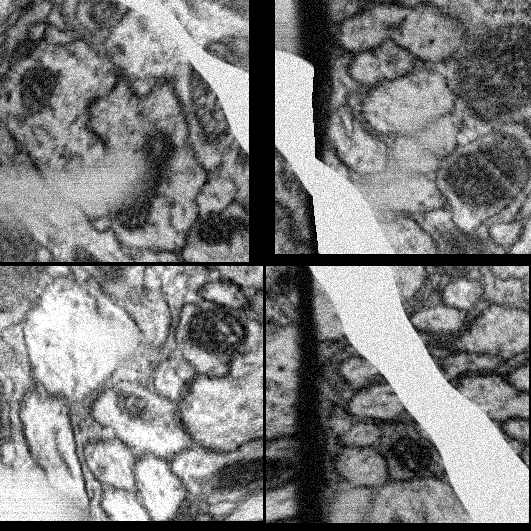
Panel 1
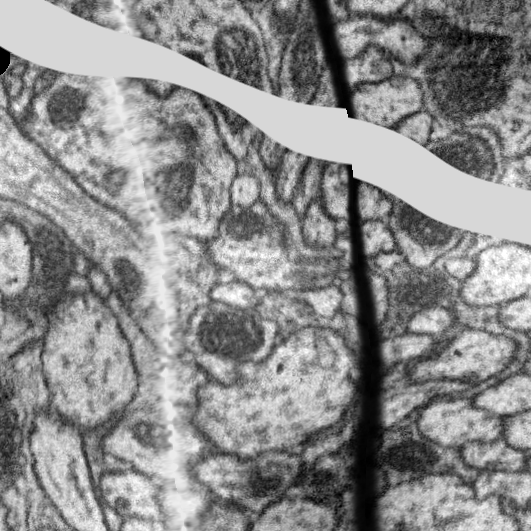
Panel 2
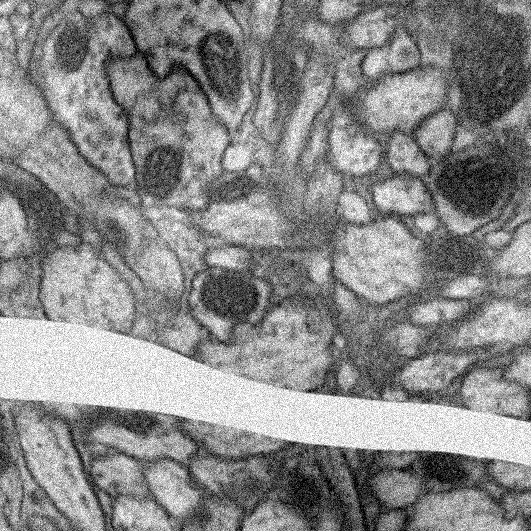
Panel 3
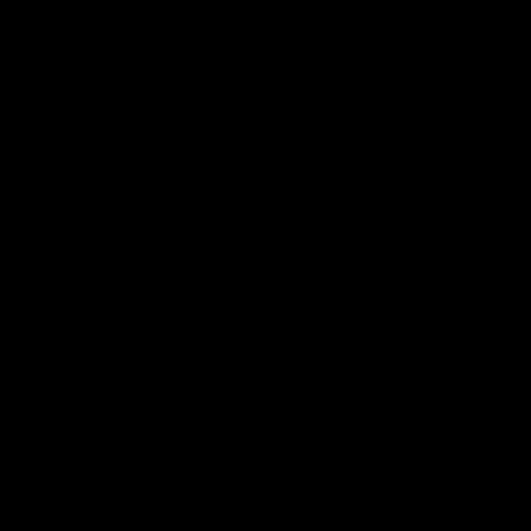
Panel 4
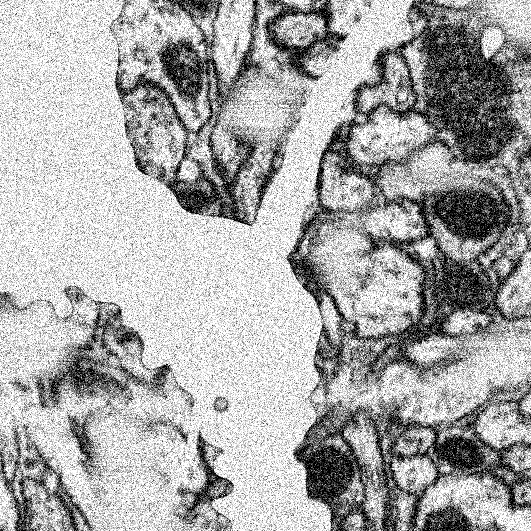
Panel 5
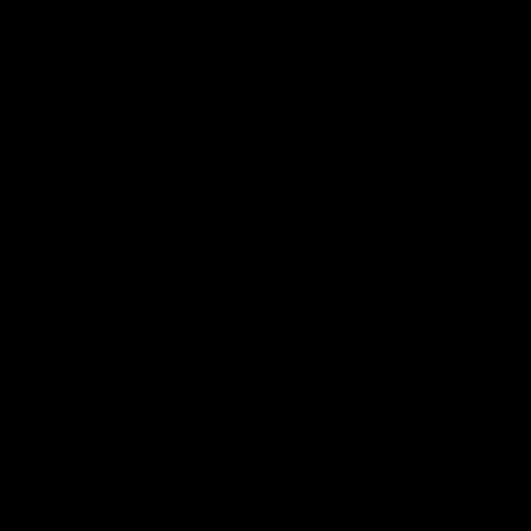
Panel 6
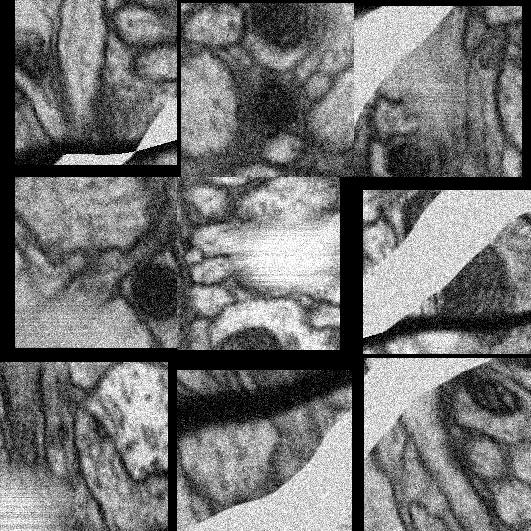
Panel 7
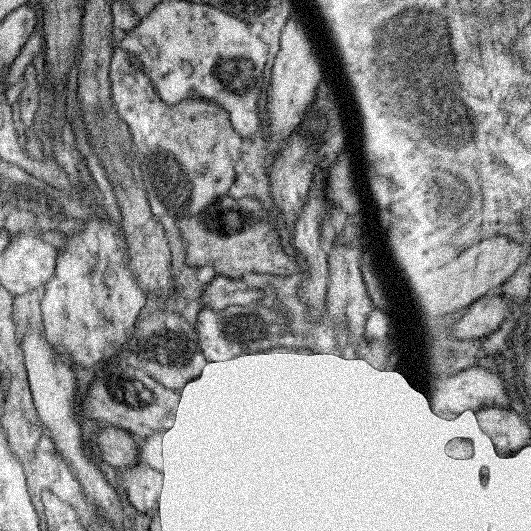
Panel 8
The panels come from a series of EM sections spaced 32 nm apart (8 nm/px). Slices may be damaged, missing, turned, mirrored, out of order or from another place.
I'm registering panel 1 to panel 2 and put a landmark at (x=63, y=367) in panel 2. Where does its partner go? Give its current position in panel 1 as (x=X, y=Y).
(x=45, y=339)

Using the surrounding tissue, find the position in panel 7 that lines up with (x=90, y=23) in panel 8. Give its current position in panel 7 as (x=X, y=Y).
(x=48, y=377)

